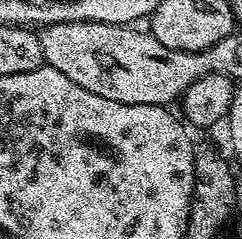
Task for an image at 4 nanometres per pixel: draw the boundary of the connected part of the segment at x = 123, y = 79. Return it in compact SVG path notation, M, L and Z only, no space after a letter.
M63 22L62 24L48 25L44 30L48 32L49 36L40 33L41 45L43 46L43 54L45 55L44 63L50 68L59 70L59 74L67 74L67 78L71 78L71 82L75 82L79 86L83 86L83 90L91 90L91 94L102 96L104 100L114 100L115 102L123 102L124 104L139 104L142 103L143 97L147 98L150 104L160 104L162 106L172 105L172 100L180 98L185 95L185 91L201 76L209 74L219 74L219 62L224 54L221 49L223 42L215 42L215 46L205 48L201 52L184 52L183 50L175 50L168 48L163 42L159 42L148 31L140 32L137 26L126 26L123 24L104 24L103 22Z

